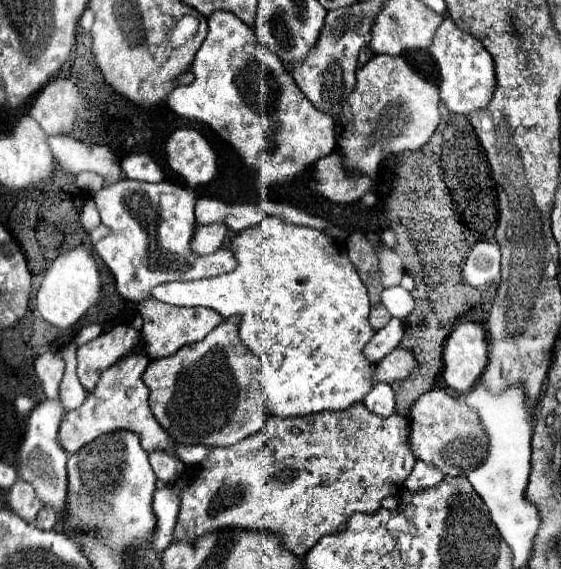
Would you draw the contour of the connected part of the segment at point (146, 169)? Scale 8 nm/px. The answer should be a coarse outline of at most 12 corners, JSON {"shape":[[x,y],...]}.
{"shape":[[147,153],[121,161],[125,177],[159,183],[165,173]]}

